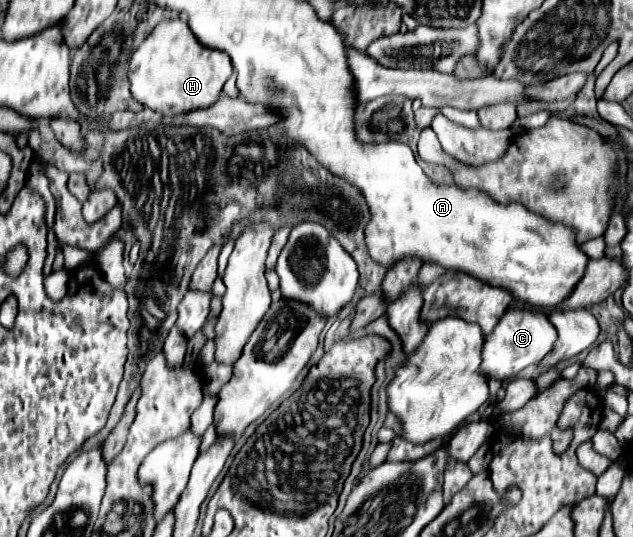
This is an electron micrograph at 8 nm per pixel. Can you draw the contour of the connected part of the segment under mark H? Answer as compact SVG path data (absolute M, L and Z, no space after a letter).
M174 19L158 23L144 43L134 51L128 77L130 91L136 101L162 113L164 117L170 117L178 115L178 111L190 111L192 107L216 103L232 71L232 61L224 51L204 47L184 19Z

